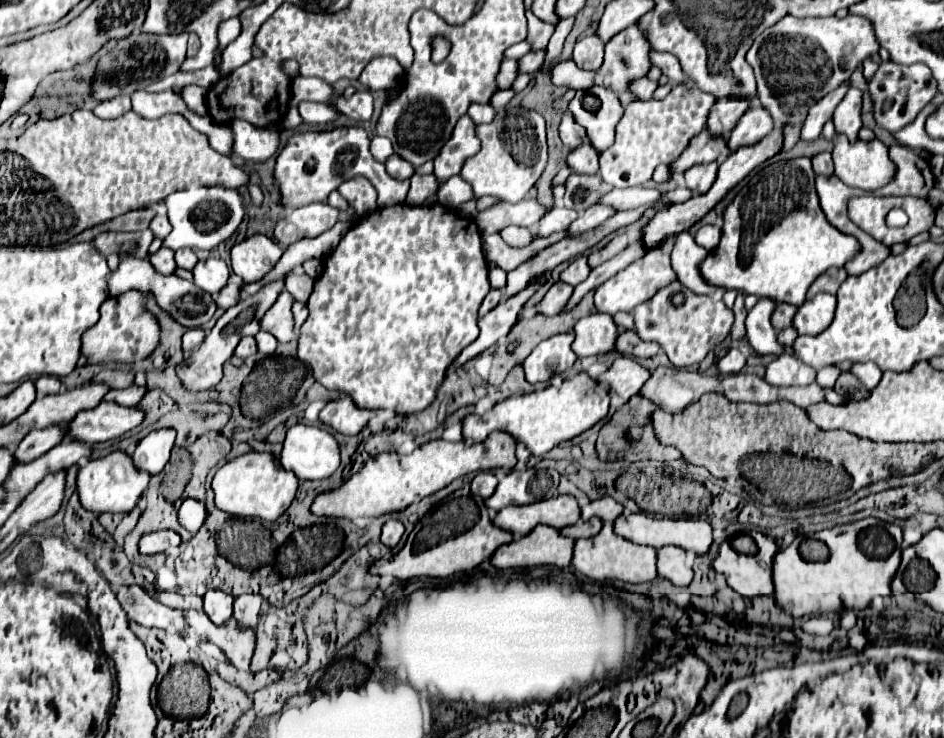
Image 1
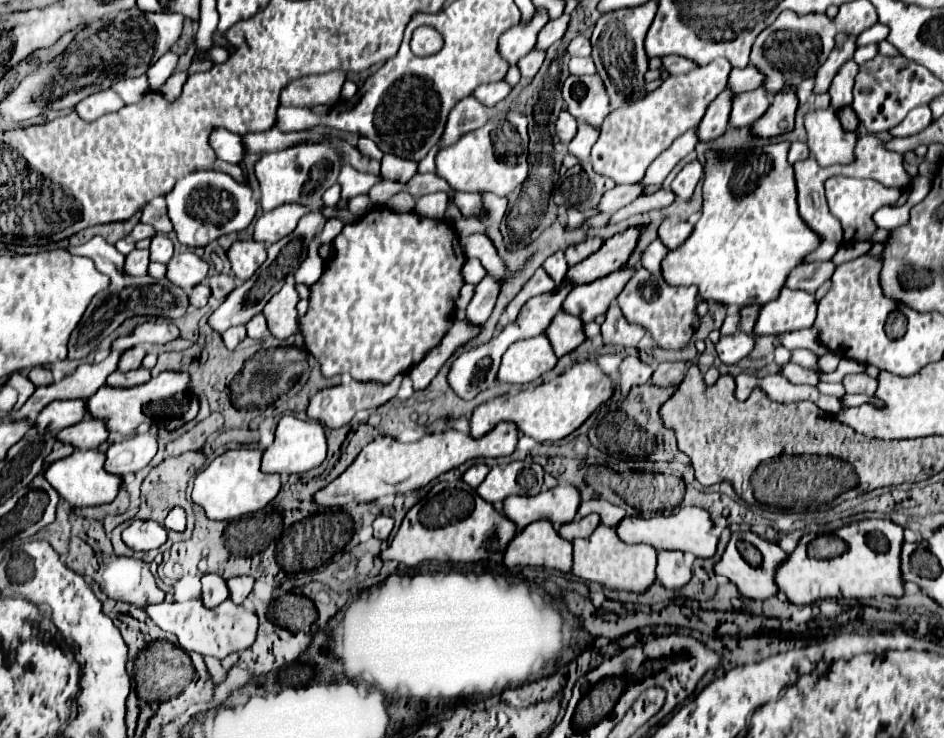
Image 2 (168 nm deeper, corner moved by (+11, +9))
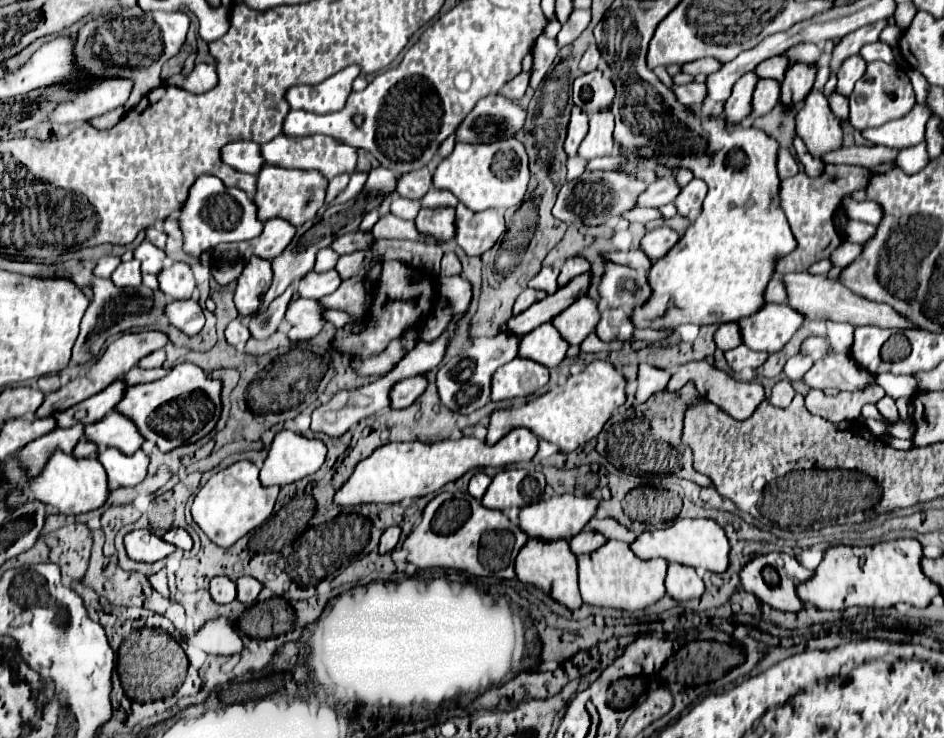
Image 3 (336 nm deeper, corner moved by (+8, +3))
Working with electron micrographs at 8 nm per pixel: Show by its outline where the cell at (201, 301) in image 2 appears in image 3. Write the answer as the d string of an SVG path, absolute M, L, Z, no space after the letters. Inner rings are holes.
M185 299L185 301L171 301L167 307L167 317L171 325L187 333L189 337L197 335L201 327L205 325L205 317L201 311L201 305L197 299Z

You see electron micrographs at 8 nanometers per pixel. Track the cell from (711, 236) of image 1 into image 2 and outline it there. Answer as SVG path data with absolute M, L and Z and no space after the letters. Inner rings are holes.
M664 219L662 225L658 227L658 239L668 247L668 249L676 249L678 245L682 245L688 239L688 233L692 231L692 225L686 221L678 221L674 223L672 219Z

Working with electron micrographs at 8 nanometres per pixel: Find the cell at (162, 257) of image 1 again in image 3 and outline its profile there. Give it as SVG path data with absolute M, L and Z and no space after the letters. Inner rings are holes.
M137 259L129 263L121 263L121 267L117 267L111 279L113 283L117 283L117 287L139 287L141 285L141 263L137 263Z

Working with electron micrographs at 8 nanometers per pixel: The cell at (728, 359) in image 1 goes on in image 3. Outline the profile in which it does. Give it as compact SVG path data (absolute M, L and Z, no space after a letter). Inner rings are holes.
M739 345L735 349L725 351L725 359L729 363L729 367L739 373L741 369L757 369L759 365L763 365L767 361L767 353L757 353L751 351L747 345Z

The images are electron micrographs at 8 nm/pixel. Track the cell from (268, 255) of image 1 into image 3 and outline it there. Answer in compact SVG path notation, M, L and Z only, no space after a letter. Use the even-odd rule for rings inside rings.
M253 257L241 271L235 289L235 305L241 317L255 315L259 309L259 295L269 287L271 263L261 257Z

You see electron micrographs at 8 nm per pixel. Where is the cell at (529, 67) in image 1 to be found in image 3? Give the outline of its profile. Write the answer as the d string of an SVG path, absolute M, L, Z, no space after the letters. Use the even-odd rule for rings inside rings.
M575 9L575 11L571 13L569 21L561 27L561 31L559 31L559 35L557 35L557 45L559 45L559 47L565 47L565 45L573 43L573 41L583 33L583 29L589 25L589 21L591 21L591 11L589 11L589 9L587 9L587 11Z

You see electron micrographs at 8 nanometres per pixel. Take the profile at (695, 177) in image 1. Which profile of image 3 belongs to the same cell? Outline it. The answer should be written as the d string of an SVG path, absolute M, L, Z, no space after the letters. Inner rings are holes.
M693 179L689 185L685 185L677 199L675 199L675 207L681 215L693 215L701 209L703 205L703 199L705 199L705 193L707 193L707 185L701 181L701 179Z

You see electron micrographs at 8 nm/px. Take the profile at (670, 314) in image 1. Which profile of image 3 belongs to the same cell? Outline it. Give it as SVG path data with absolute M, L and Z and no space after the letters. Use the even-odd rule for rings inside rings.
M611 263L599 285L599 293L611 307L621 307L627 313L633 313L635 307L647 303L653 291L645 271Z

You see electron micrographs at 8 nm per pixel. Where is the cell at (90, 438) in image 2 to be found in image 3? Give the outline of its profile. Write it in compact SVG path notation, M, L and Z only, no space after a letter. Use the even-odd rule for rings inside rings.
M111 411L101 421L87 425L83 435L99 449L115 447L115 449L121 449L125 455L133 455L143 443L143 437L139 435L131 419L123 417L117 411Z

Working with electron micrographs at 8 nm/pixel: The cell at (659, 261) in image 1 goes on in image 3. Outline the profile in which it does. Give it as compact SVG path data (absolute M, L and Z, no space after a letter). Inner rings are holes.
M585 295L577 299L577 303L561 311L561 315L553 319L553 325L557 327L557 331L561 331L561 337L569 339L571 345L579 345L591 331L595 331L599 319L601 313L597 301Z

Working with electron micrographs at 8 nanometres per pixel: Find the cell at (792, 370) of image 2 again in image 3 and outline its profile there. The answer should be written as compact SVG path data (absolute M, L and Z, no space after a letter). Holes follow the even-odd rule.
M831 353L825 359L815 361L815 365L803 375L803 383L811 389L835 387L839 391L857 391L873 381L875 379L869 371L861 371L861 367L843 353Z

